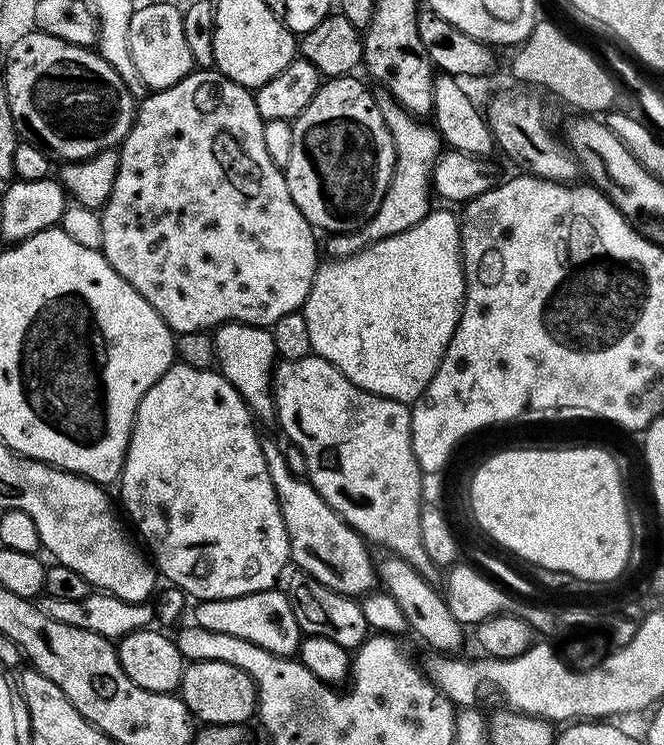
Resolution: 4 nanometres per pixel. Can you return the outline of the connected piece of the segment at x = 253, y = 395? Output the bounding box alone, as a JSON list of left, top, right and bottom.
[211,323,277,421]

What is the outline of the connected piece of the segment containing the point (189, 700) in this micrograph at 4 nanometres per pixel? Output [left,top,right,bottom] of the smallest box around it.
[178,660,256,726]

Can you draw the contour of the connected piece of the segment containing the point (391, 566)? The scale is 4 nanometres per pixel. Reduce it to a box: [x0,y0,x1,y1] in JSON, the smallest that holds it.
[376,554,465,654]

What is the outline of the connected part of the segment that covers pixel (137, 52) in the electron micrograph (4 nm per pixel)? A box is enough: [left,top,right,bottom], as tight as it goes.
[130,6,194,92]

